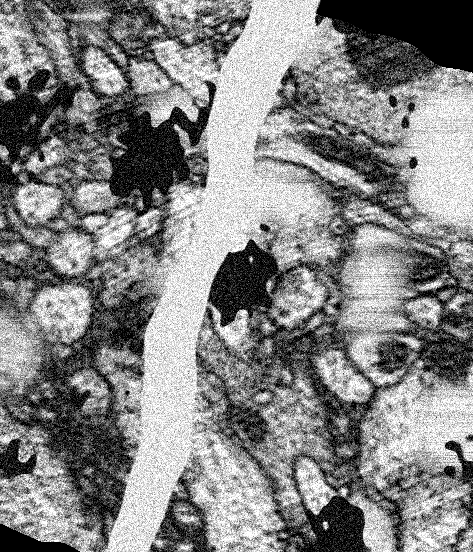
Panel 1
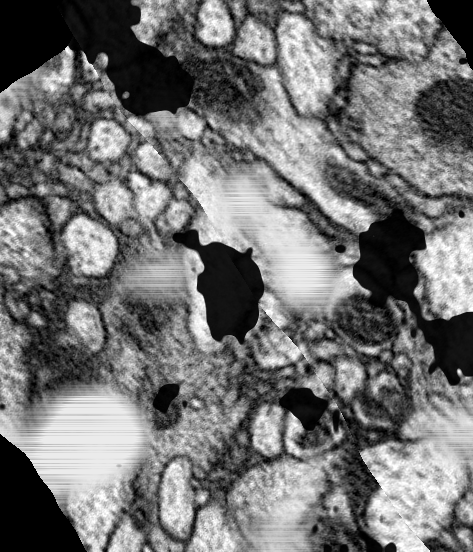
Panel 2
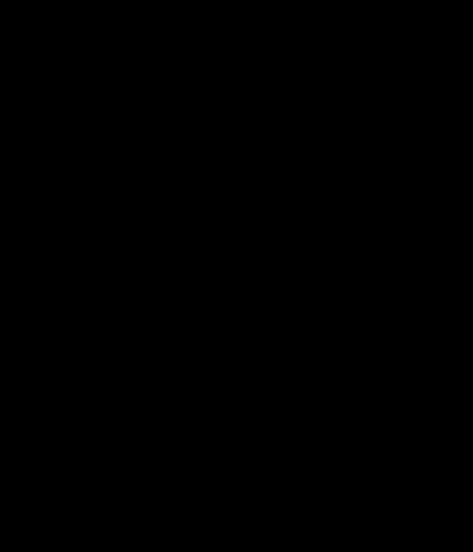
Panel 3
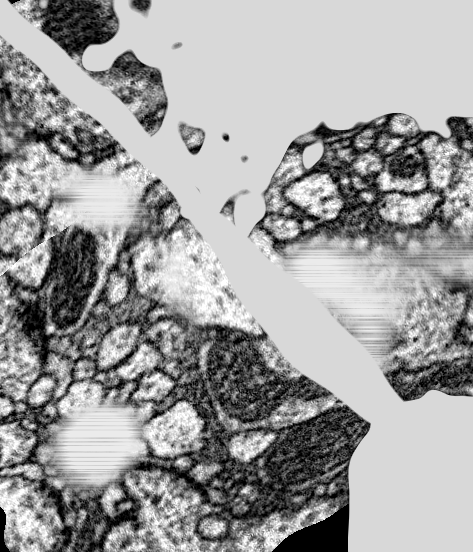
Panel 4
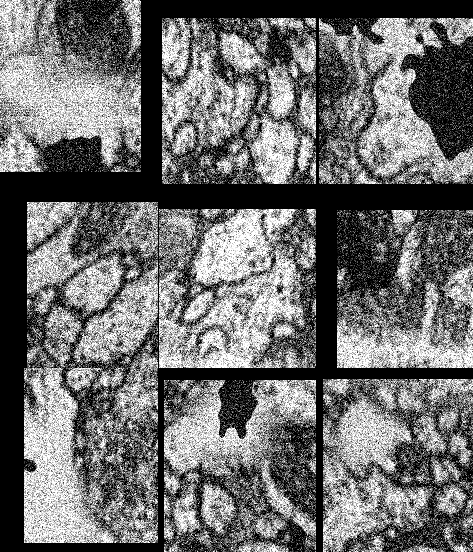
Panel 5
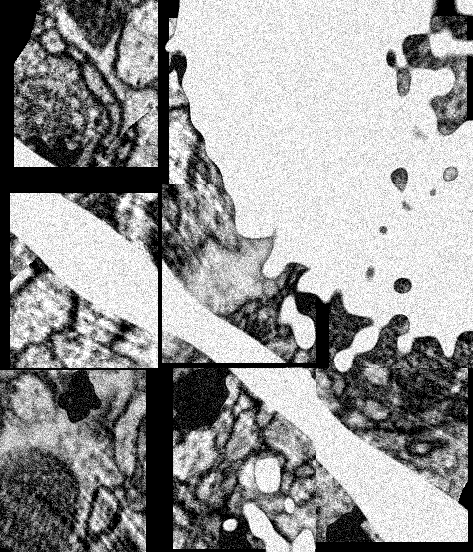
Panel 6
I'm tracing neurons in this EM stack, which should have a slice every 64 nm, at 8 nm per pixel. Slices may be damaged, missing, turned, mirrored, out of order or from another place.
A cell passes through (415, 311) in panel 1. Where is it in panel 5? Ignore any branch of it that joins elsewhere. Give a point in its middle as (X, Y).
(450, 502)

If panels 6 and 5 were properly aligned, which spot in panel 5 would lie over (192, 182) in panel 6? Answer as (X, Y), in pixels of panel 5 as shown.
(306, 310)

